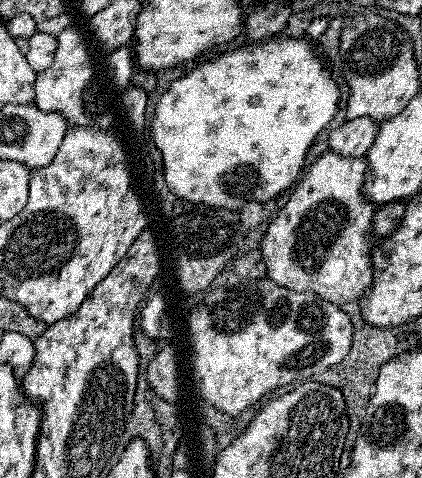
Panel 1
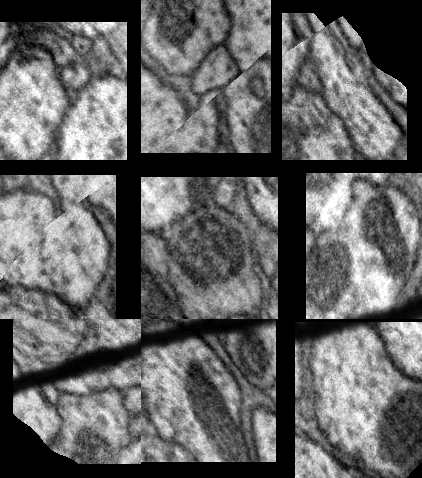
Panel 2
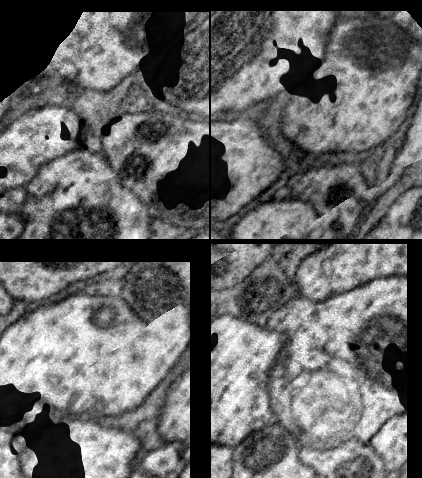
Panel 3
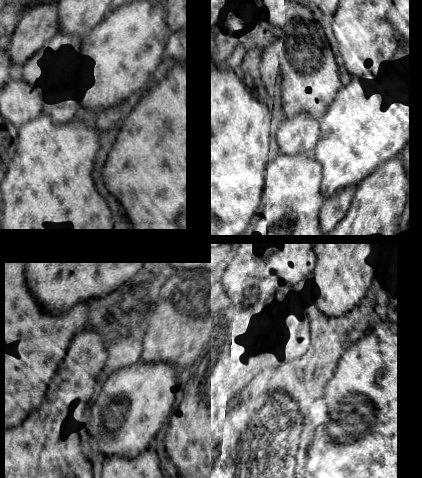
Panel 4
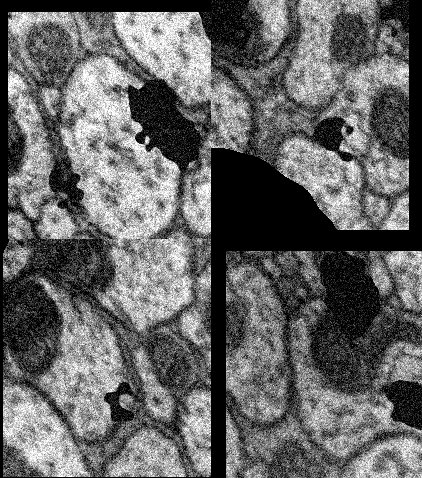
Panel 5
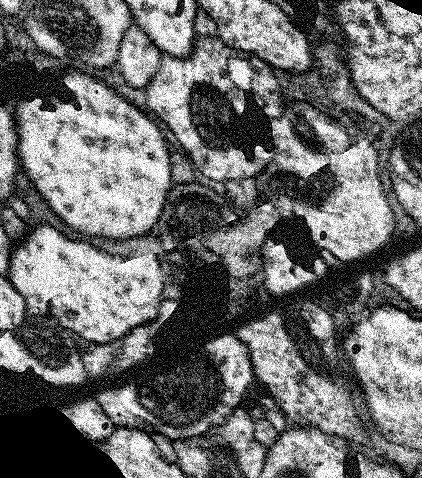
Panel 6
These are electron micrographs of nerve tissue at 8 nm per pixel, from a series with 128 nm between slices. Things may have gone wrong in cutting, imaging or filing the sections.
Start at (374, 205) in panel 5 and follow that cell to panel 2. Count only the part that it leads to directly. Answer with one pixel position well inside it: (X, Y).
(310, 78)

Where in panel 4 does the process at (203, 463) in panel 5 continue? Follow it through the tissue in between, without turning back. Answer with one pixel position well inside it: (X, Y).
(133, 407)

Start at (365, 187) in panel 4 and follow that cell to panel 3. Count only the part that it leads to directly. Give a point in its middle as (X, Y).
(10, 160)

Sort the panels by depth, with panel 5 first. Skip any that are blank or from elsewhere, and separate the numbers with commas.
5, 6, 2, 3, 1, 4

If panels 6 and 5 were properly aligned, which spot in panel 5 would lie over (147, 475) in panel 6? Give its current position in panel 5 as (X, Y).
(418, 263)

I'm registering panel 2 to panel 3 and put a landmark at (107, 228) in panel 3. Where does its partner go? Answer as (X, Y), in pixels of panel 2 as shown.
(314, 188)

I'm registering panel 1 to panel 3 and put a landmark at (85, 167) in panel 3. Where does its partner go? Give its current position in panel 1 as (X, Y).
(359, 277)

